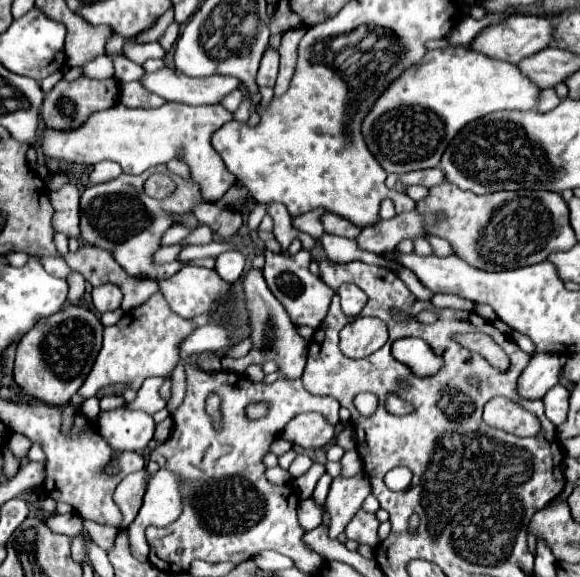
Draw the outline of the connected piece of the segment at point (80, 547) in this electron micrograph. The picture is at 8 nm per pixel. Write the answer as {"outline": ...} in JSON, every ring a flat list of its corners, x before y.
{"outline":[[75,537,71,543,71,555,75,561,85,561,85,539]]}

